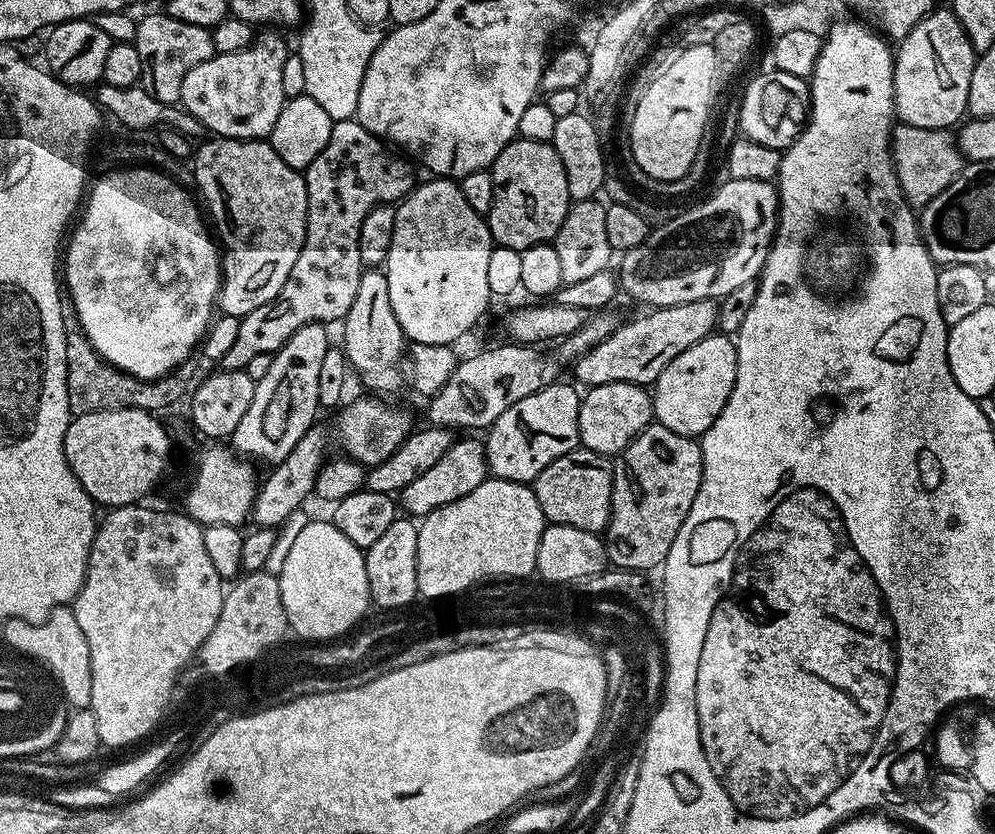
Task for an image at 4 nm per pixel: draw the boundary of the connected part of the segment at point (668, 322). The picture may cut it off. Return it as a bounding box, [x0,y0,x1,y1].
[575,300,717,386]

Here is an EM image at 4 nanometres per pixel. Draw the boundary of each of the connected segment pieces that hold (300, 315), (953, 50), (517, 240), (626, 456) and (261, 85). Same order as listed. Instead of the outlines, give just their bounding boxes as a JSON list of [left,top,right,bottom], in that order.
[[222,120,414,370],[892,7,978,129],[486,139,570,253],[606,423,704,570],[180,40,290,140]]

